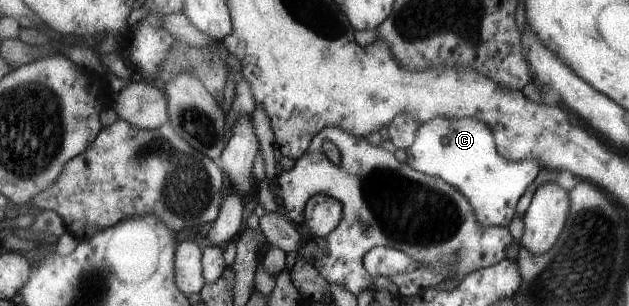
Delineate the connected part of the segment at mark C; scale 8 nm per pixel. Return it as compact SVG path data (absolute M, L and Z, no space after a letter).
M437 116L421 124L415 132L413 144L405 150L406 163L415 171L428 172L456 186L460 194L472 202L477 223L484 226L506 227L514 214L514 204L540 166L536 159L512 162L496 150L492 132L482 122L460 117L460 120Z

